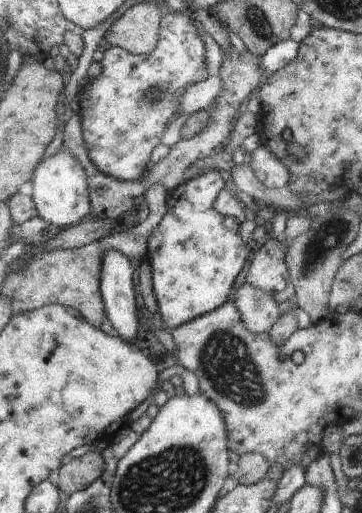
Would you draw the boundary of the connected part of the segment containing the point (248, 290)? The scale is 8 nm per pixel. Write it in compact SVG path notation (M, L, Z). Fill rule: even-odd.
M247 281L233 293L232 299L247 330L252 333L268 332L281 313L278 304L268 294Z

